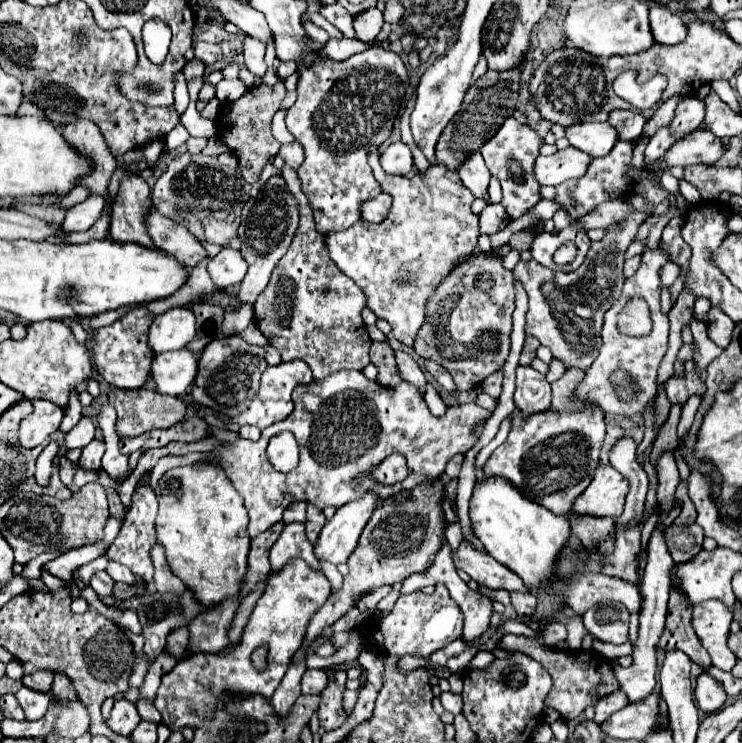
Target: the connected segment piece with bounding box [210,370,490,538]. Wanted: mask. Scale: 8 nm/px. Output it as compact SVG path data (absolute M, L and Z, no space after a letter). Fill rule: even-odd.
M340 370L324 380L312 380L306 386L298 386L292 398L294 412L262 430L260 440L236 440L224 448L216 448L214 454L218 454L218 460L210 460L226 470L234 488L244 498L250 516L248 534L252 538L282 520L282 512L292 502L308 500L322 508L340 508L350 500L362 498L366 488L352 488L352 478L370 470L374 462L384 460L392 452L406 454L408 478L394 486L374 488L376 496L388 498L400 490L412 490L426 480L436 480L454 454L466 454L474 446L472 426L480 418L490 416L490 412L476 404L450 406L444 416L432 416L414 384L404 380L390 388L368 380L358 370ZM284 430L294 432L300 446L300 462L288 474L276 472L266 458L268 440Z

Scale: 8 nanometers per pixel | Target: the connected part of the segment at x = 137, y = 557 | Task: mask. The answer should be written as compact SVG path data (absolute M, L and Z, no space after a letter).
M138 488L132 496L132 504L128 510L128 516L116 536L116 540L110 544L110 550L106 552L106 556L114 562L126 564L136 578L150 582L152 580L152 560L150 560L150 548L156 542L156 514L158 514L158 500L156 494L152 490L146 488Z

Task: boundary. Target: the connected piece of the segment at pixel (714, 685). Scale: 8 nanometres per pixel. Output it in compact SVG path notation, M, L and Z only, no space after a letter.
M702 672L696 678L694 694L696 694L698 708L704 710L704 712L718 712L724 706L724 702L726 702L726 694L722 690L722 684L718 680L714 680L706 672Z

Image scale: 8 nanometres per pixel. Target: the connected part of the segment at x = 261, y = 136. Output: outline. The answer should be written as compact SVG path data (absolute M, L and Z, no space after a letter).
M282 80L274 86L260 84L246 90L246 94L240 96L238 100L226 104L218 114L218 126L222 128L222 132L218 132L218 138L238 156L242 178L248 184L256 184L260 180L262 168L280 150L280 142L272 136L272 118L280 110L280 102L284 100L284 96L286 88Z

